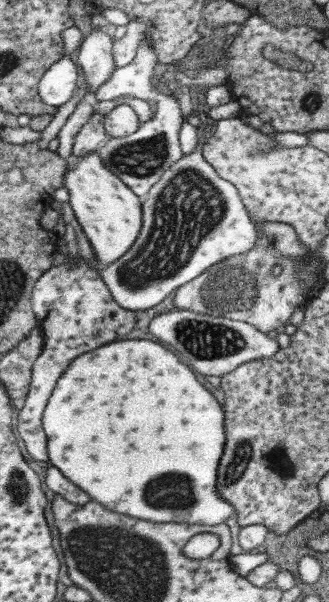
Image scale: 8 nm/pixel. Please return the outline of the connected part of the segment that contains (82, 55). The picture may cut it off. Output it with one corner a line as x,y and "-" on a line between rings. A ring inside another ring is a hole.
92,28
90,35
84,38
81,44
77,62
92,92
96,92
102,84
106,84
118,67
113,55
114,42
108,34

